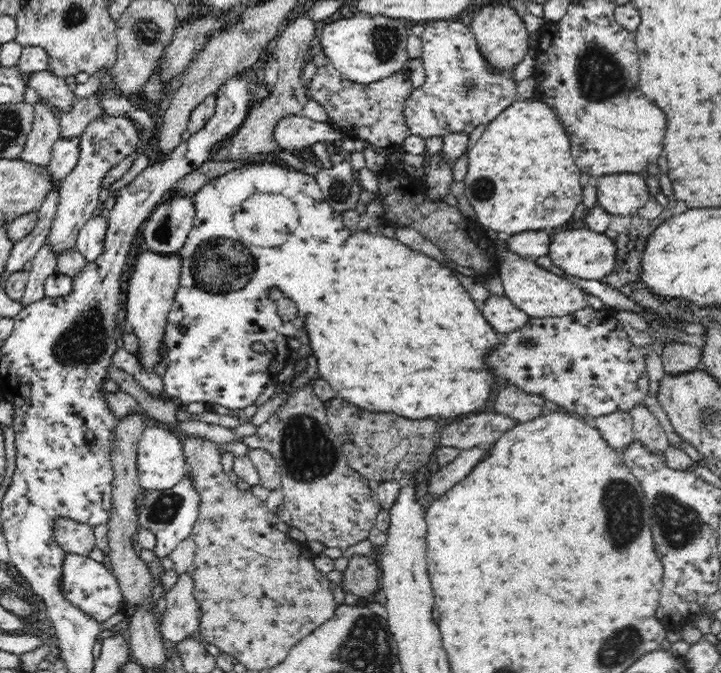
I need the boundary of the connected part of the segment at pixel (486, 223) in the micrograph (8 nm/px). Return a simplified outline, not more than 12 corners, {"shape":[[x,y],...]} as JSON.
{"shape":[[518,99],[469,152],[464,195],[503,237],[584,198],[559,115]]}

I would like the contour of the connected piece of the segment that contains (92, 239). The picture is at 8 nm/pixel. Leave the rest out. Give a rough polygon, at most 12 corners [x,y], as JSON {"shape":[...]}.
{"shape":[[96,213],[79,230],[75,249],[87,262],[102,254],[108,217]]}

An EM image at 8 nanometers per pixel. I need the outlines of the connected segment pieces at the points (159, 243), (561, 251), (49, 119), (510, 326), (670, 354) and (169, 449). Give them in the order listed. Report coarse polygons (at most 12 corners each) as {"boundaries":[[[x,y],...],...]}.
{"boundaries":[[[174,193],[144,222],[147,250],[179,252],[194,228],[193,195]],[[588,228],[553,234],[548,256],[564,274],[603,280],[616,245]],[[34,106],[33,128],[18,158],[44,169],[60,139],[59,113]],[[501,291],[478,307],[500,335],[520,328],[529,316]],[[666,343],[660,355],[666,374],[698,368],[700,348]],[[163,426],[139,438],[143,490],[187,476],[179,438]]]}

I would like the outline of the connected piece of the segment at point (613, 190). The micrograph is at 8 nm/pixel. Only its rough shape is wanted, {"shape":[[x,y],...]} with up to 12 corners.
{"shape":[[638,174],[600,178],[597,206],[628,216],[650,199]]}

